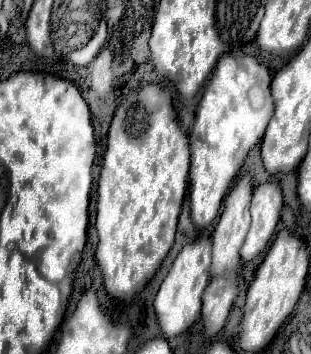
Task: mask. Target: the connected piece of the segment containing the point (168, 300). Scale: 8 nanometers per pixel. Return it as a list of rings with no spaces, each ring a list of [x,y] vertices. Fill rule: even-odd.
[[[198,238],[192,244],[186,244],[182,252],[176,256],[168,276],[164,278],[156,298],[154,298],[154,310],[156,310],[156,322],[166,338],[178,336],[186,332],[198,318],[202,308],[202,292],[210,280],[210,250],[212,240],[210,238]]]

